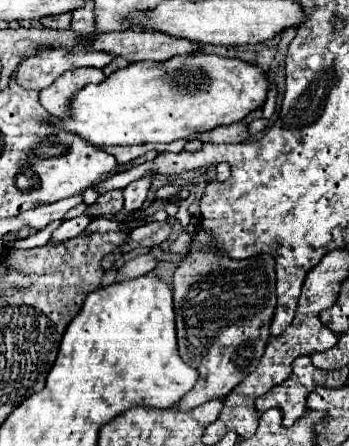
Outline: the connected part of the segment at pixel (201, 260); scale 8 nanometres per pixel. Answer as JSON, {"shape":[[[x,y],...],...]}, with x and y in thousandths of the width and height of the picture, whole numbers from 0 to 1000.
{"shape":[[[547,489],[536,525],[547,529],[547,552],[524,570],[524,583],[501,605],[496,668],[513,789],[524,807],[536,807],[536,816],[570,830],[570,852],[553,865],[553,874],[542,874],[507,906],[507,915],[519,919],[547,919],[610,892],[645,892],[708,839],[719,839],[736,825],[777,749],[777,722],[794,686],[788,574],[736,570],[702,583],[668,583],[656,574],[639,574],[639,565],[622,561],[610,525],[593,511],[576,511],[570,489]]]}

